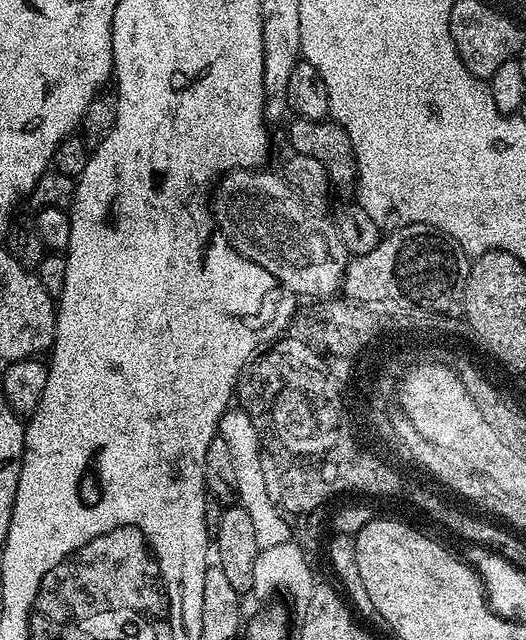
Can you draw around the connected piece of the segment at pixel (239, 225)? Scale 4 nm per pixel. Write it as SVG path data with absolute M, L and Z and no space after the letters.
M237 167L219 176L214 191L214 219L219 234L228 238L228 244L240 255L262 265L272 274L285 292L312 297L332 297L341 290L344 270L350 258L342 237L336 231L335 222L315 211L296 190L285 181L283 174L276 175L269 169Z

